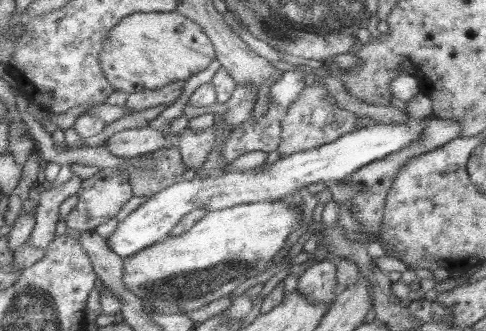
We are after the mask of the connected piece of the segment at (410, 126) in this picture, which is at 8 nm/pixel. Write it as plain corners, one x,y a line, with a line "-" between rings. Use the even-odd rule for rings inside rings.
404,121
401,124
370,124
355,129
323,147
280,157
270,165
248,171
227,170
215,178
201,178
199,174
190,181
183,181
158,192
141,204
118,223
117,228
108,237
107,242
113,252
119,253
125,260
152,244
163,242
170,232
183,220
184,216
198,208
223,210
241,204
280,200
284,196
298,194
301,188
309,184
337,182
353,175
354,172
370,162
379,160
395,151
402,150
421,140
425,124
418,121

